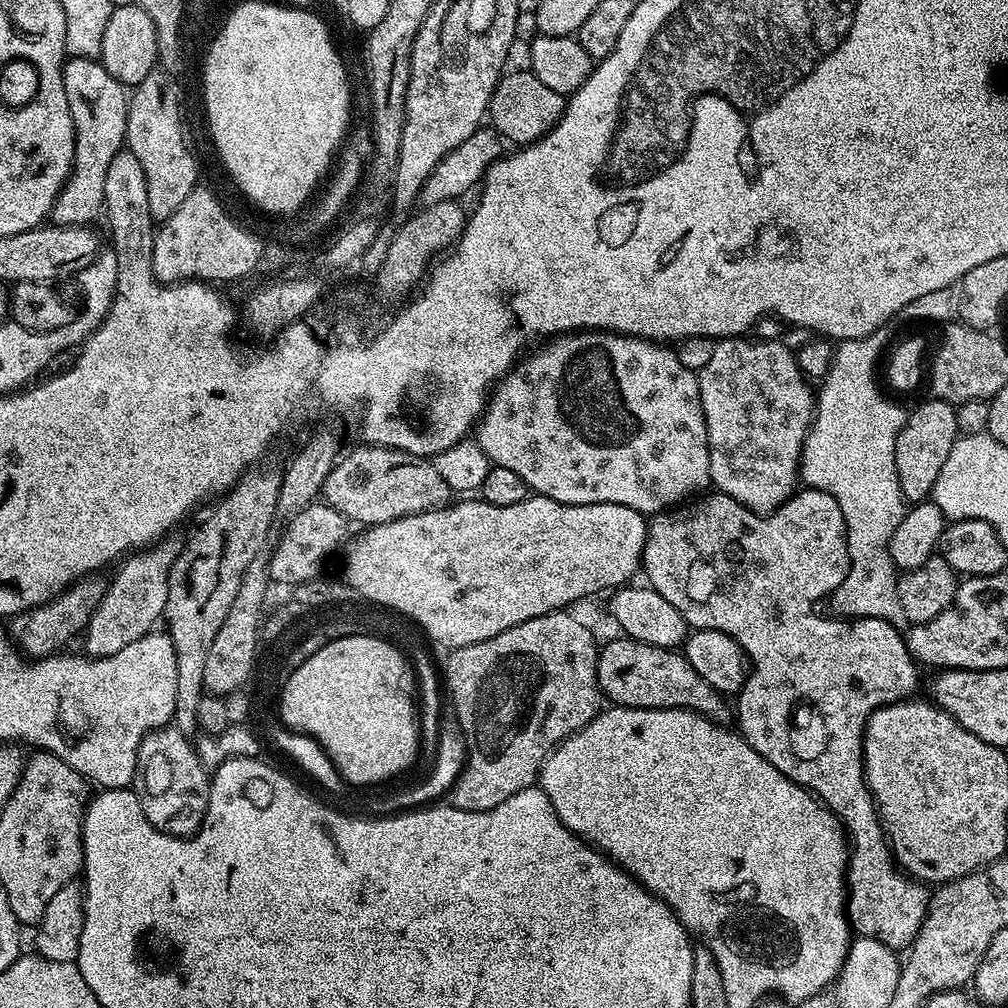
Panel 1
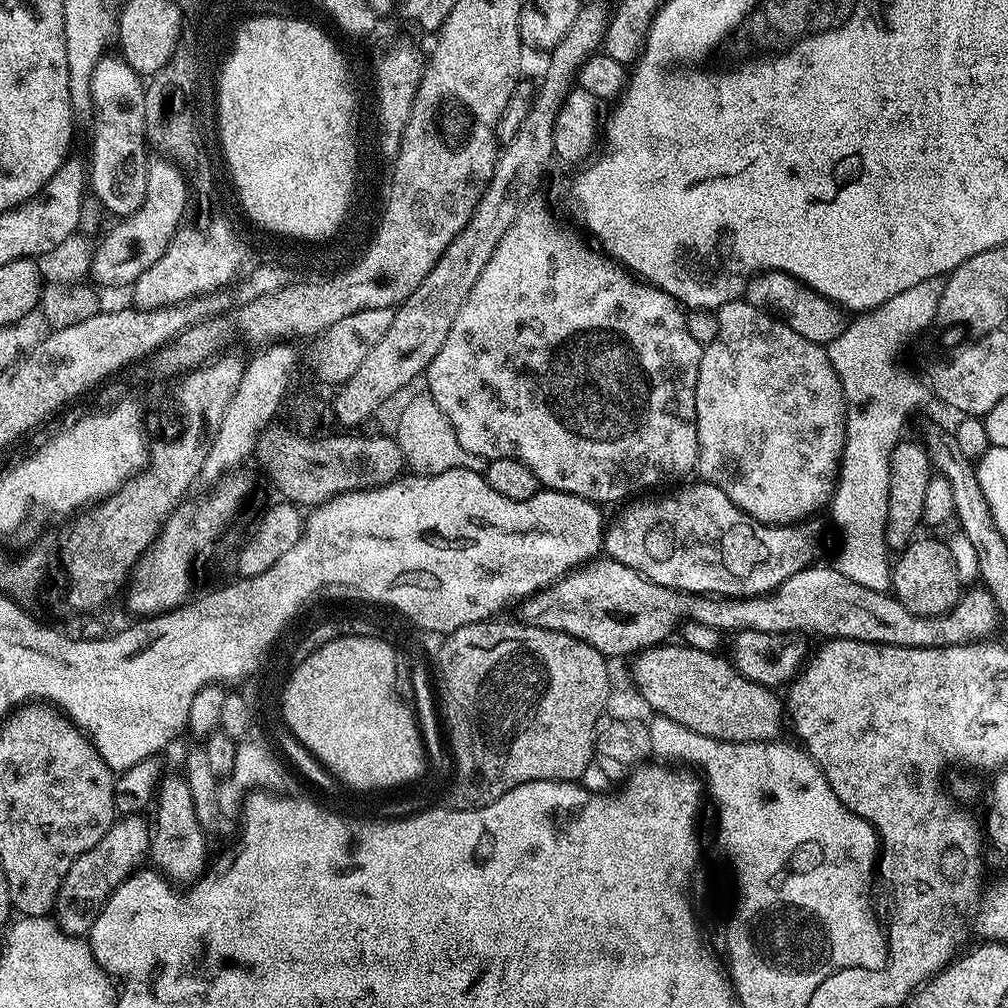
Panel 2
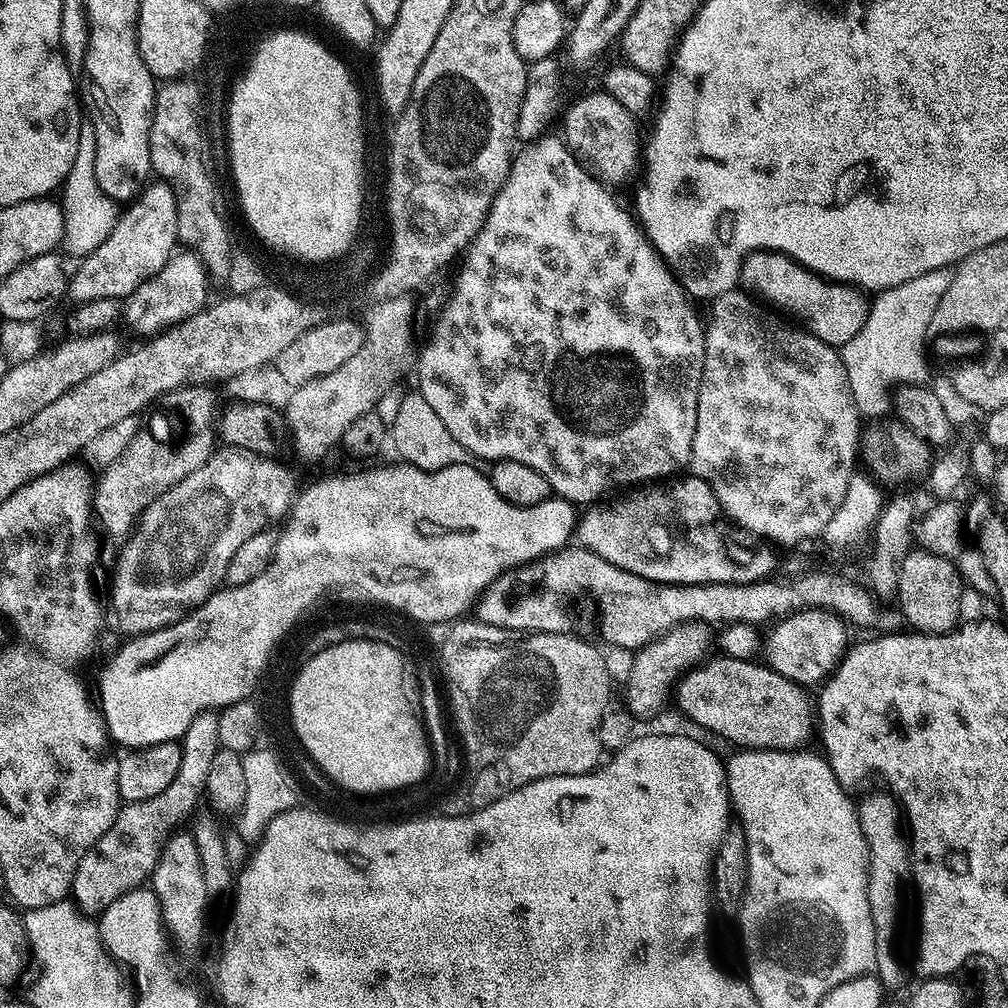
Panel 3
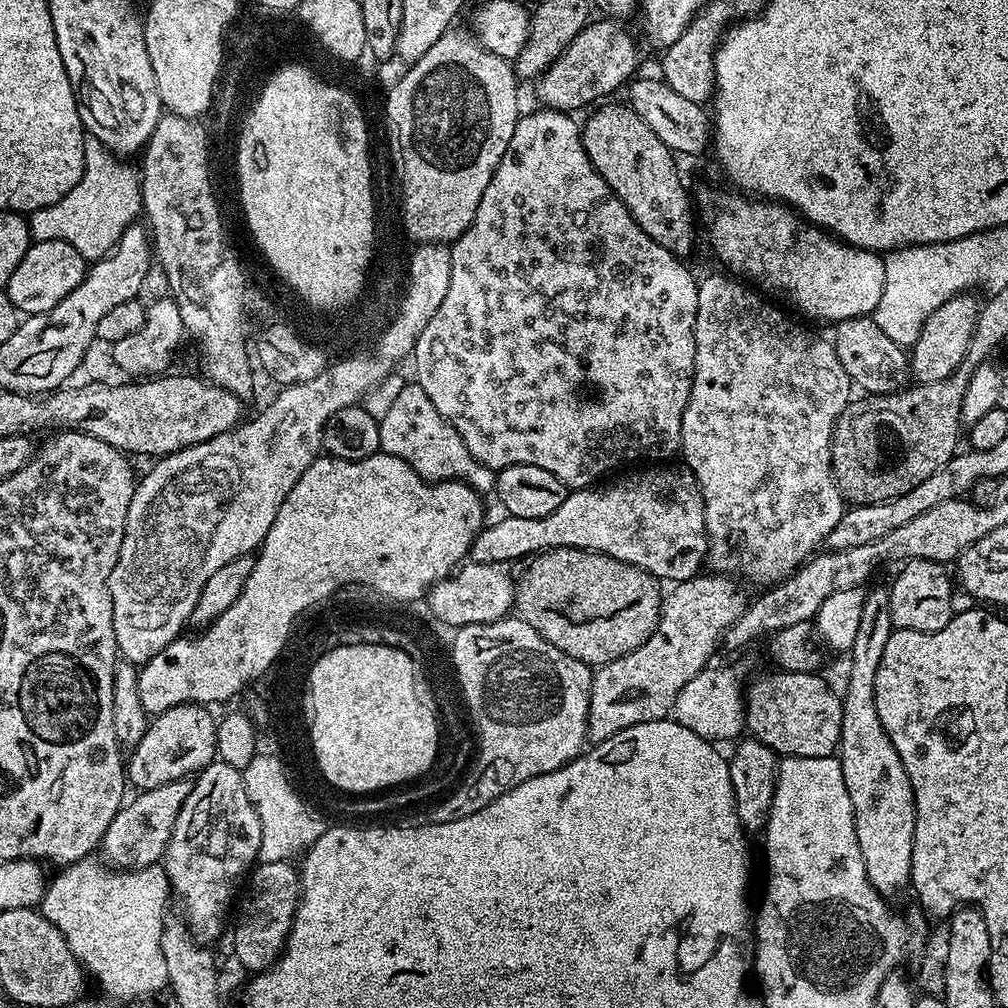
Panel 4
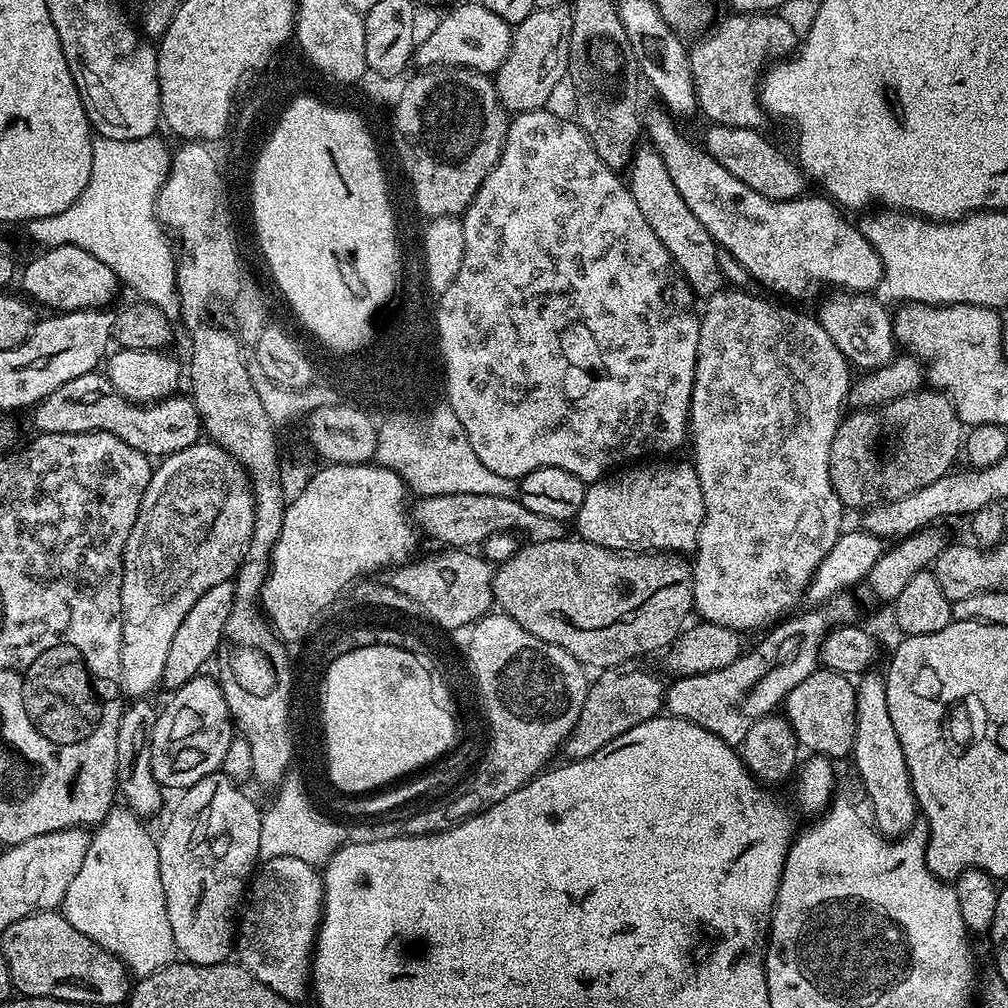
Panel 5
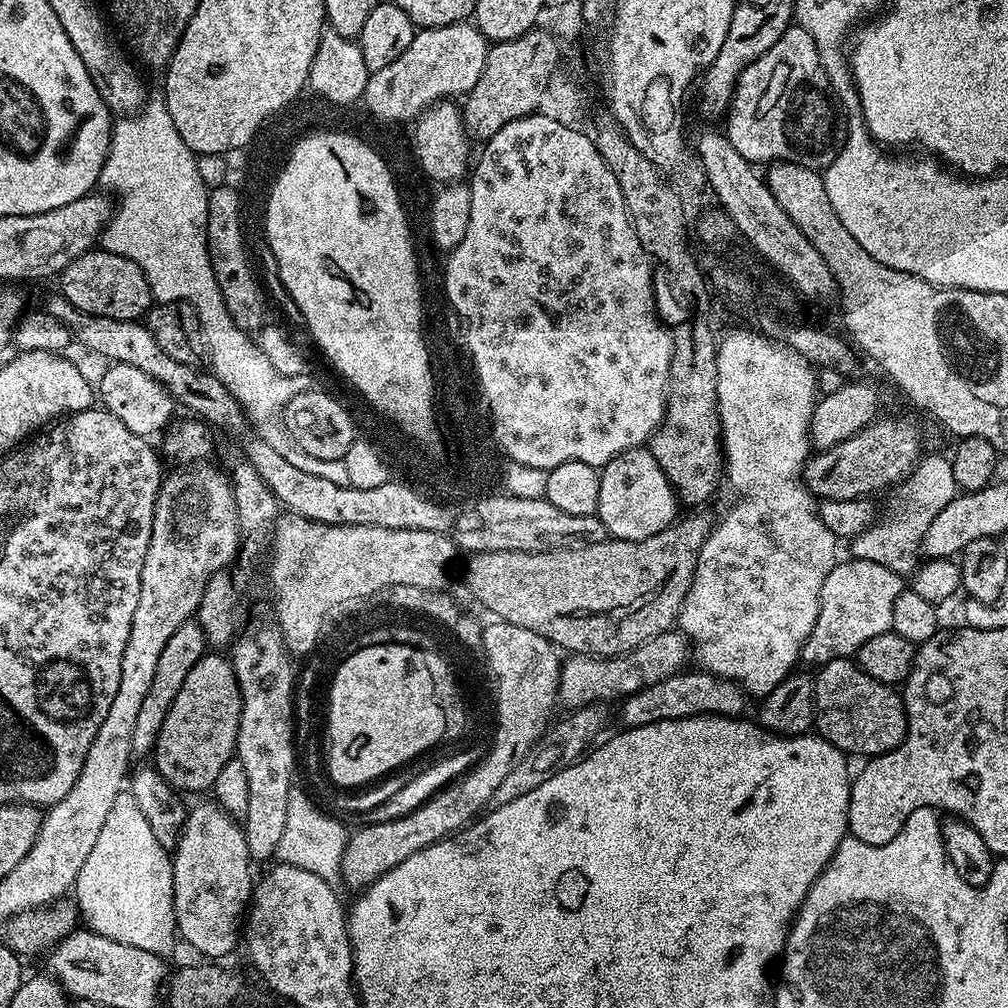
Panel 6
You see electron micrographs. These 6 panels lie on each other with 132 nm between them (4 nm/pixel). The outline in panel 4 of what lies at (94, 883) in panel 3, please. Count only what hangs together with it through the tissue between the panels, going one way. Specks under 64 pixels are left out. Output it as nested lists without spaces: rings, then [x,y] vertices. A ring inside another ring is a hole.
[[[185,778],[183,780],[175,780],[174,782],[166,782],[166,786],[154,786],[146,788],[135,793],[136,797],[129,799],[127,803],[121,807],[120,812],[114,818],[114,822],[110,822],[110,826],[106,830],[102,841],[103,859],[112,866],[123,866],[125,869],[149,868],[152,864],[157,863],[163,857],[164,851],[168,849],[170,842],[170,834],[174,830],[174,822],[178,822],[178,814],[182,810],[182,806],[186,802],[186,798],[190,798],[190,790],[193,781]]]

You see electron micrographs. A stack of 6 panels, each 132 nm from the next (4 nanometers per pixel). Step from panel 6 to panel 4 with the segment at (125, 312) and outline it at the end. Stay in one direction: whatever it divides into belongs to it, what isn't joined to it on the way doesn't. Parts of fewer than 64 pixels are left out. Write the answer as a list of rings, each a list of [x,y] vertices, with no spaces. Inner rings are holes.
[[[37,240],[28,245],[22,262],[18,262],[18,270],[10,274],[6,291],[17,312],[37,316],[46,310],[54,310],[54,306],[58,306],[58,302],[66,298],[66,294],[70,294],[83,282],[88,270],[89,265],[82,254],[78,254],[78,250],[70,246],[70,242]]]

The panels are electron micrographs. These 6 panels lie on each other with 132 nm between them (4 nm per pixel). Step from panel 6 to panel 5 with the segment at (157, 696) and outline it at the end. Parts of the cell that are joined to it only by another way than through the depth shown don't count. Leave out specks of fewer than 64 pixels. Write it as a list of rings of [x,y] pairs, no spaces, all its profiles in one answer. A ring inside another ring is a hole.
[[[227,580],[218,582],[218,586],[210,586],[210,590],[206,590],[206,594],[198,598],[198,602],[194,602],[190,614],[182,618],[182,626],[178,626],[174,639],[170,641],[170,650],[166,653],[166,666],[162,670],[163,687],[168,687],[168,690],[178,689],[201,675],[207,669],[204,668],[207,664],[209,667],[213,663],[220,643],[224,641],[226,622],[232,613],[235,597],[234,583]]]

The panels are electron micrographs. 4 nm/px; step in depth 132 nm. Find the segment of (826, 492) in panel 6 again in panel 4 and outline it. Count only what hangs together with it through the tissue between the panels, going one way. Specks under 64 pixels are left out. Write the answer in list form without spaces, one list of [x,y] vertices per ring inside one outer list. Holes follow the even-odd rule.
[[[949,376],[947,380],[939,380],[933,384],[908,386],[903,390],[897,390],[887,394],[868,394],[860,398],[864,400],[853,399],[849,402],[842,410],[842,414],[836,417],[836,425],[832,431],[832,476],[836,480],[838,490],[845,501],[847,501],[849,505],[873,504],[874,502],[886,502],[890,498],[898,498],[902,494],[906,494],[906,490],[914,490],[914,486],[919,486],[920,483],[926,482],[926,478],[930,478],[930,474],[934,474],[934,470],[938,470],[946,462],[950,462],[950,458],[956,455],[958,451],[958,445],[956,445],[956,443],[962,440],[960,403],[967,389],[968,385],[965,384],[964,380],[953,380],[953,378]],[[944,391],[948,391],[944,396],[944,400],[935,400],[936,392]]]

